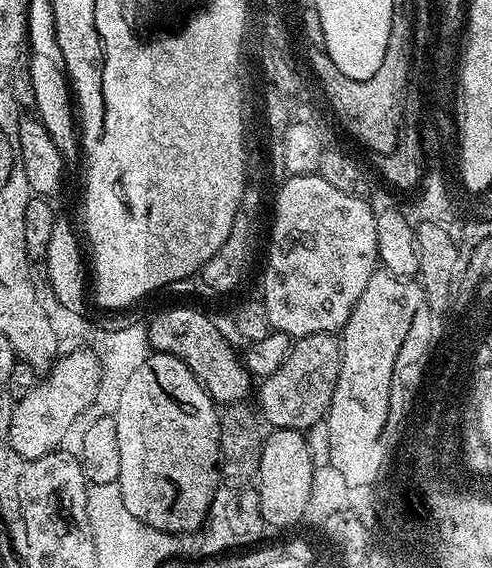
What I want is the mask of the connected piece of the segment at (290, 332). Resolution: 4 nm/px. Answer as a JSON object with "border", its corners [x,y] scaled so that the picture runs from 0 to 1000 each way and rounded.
{"border":[[[642,303],[589,306],[577,317],[555,363],[555,414],[547,419],[526,530],[539,537],[549,583],[598,599],[634,588],[685,588],[699,583],[738,507],[746,507],[746,493],[770,468],[758,370],[736,343],[689,338]]]}

